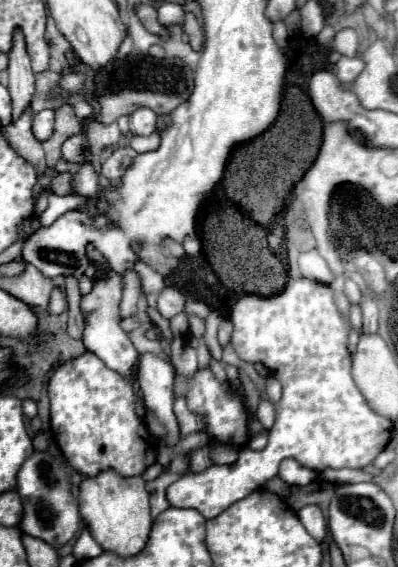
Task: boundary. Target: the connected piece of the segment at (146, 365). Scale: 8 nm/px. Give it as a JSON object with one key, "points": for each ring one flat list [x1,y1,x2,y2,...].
{"points":[[140,354,138,360,138,384,144,392,146,406,158,416,158,420,166,426,168,436,162,444,176,444,180,438,178,422,172,410,174,404,174,366,170,360,164,360,158,354]]}

